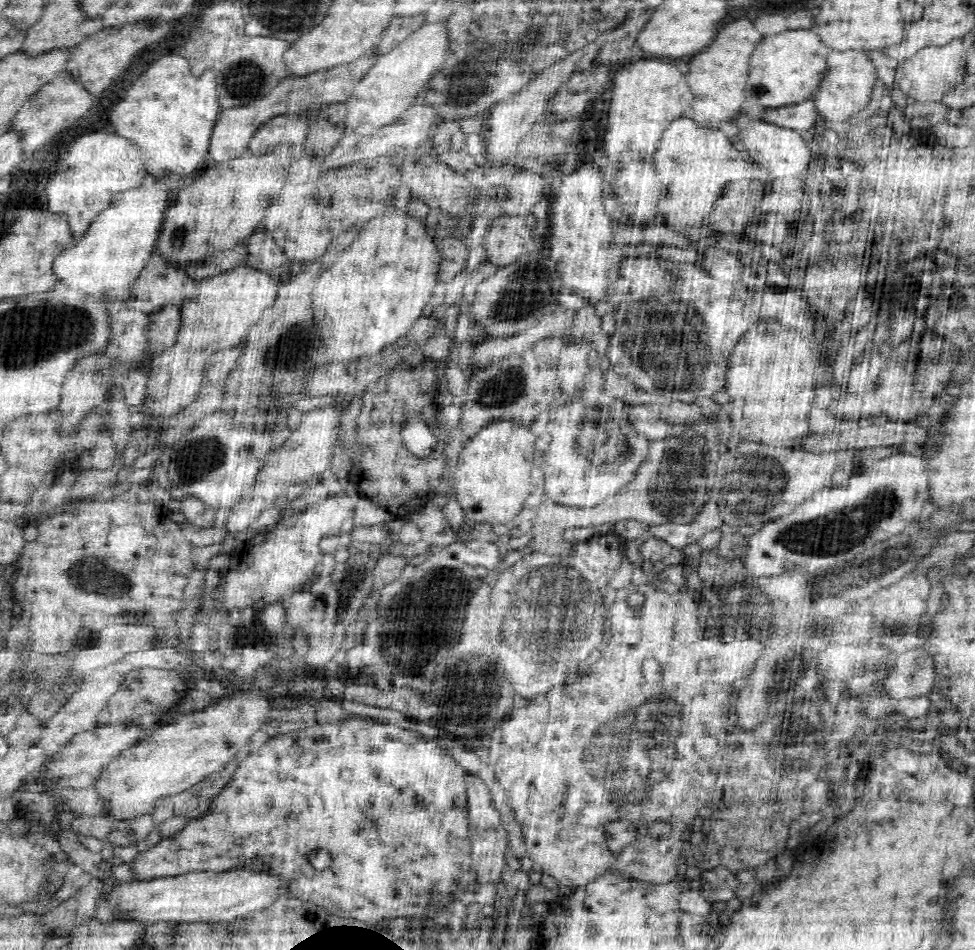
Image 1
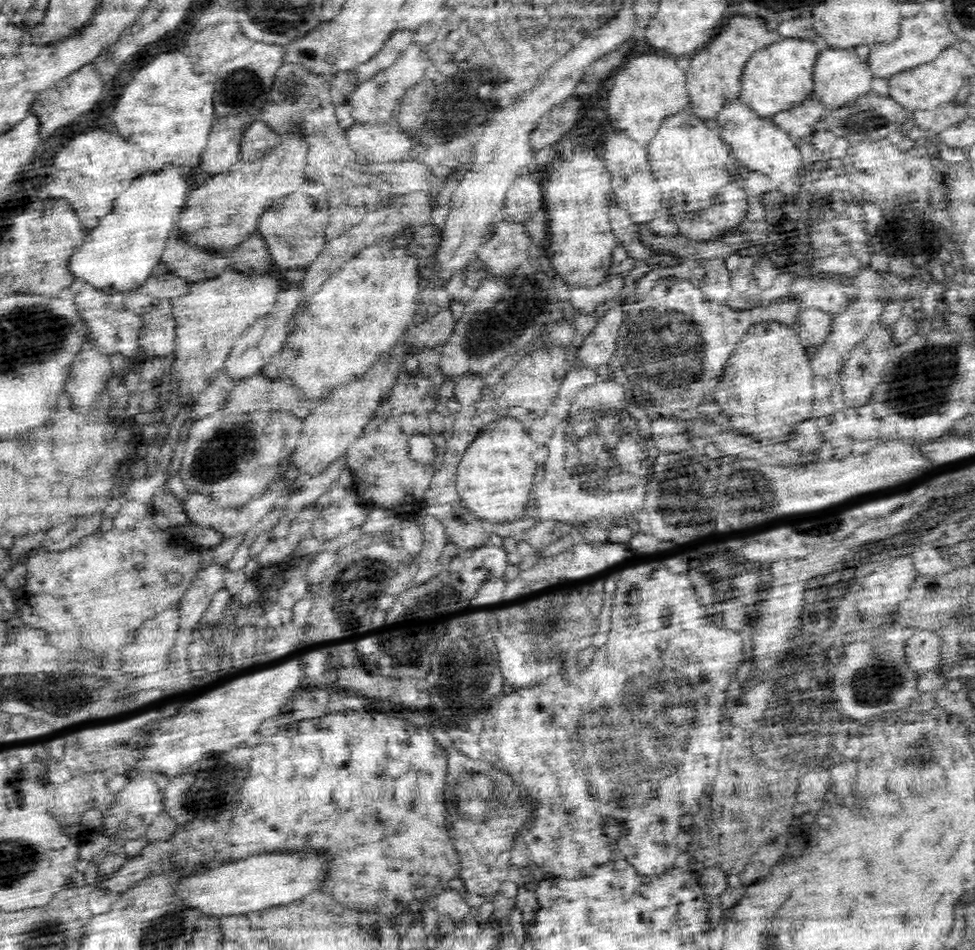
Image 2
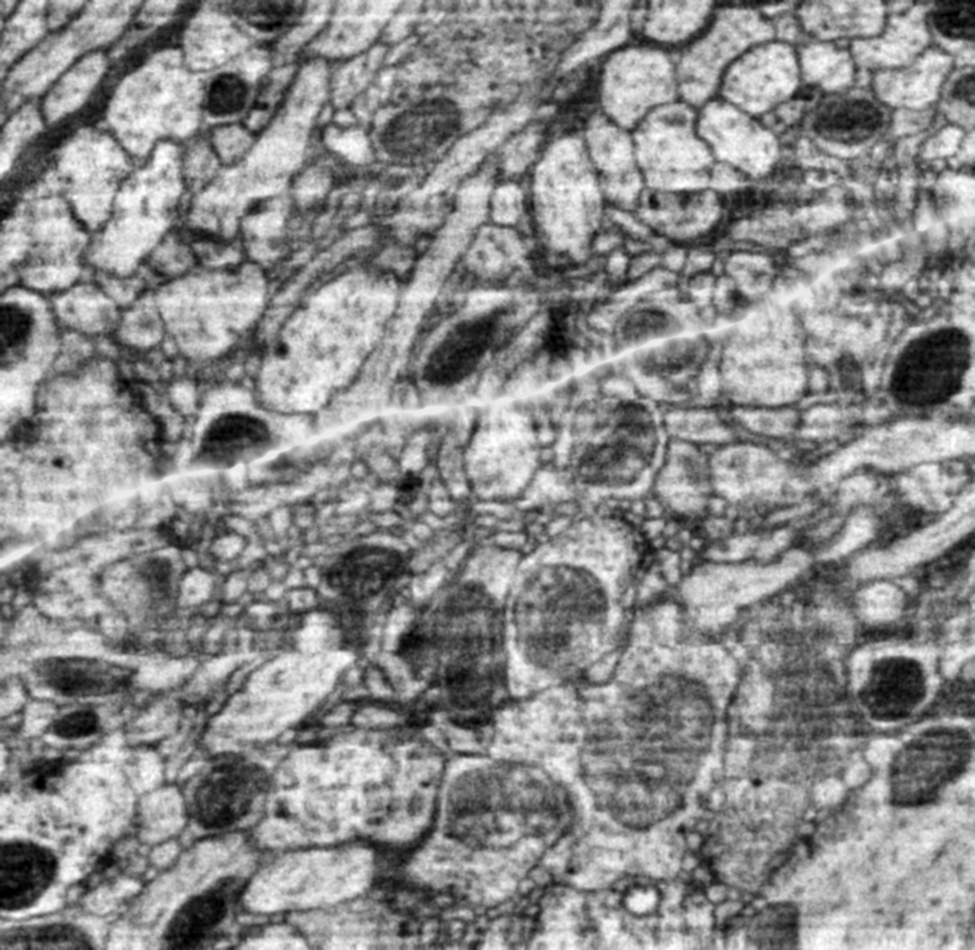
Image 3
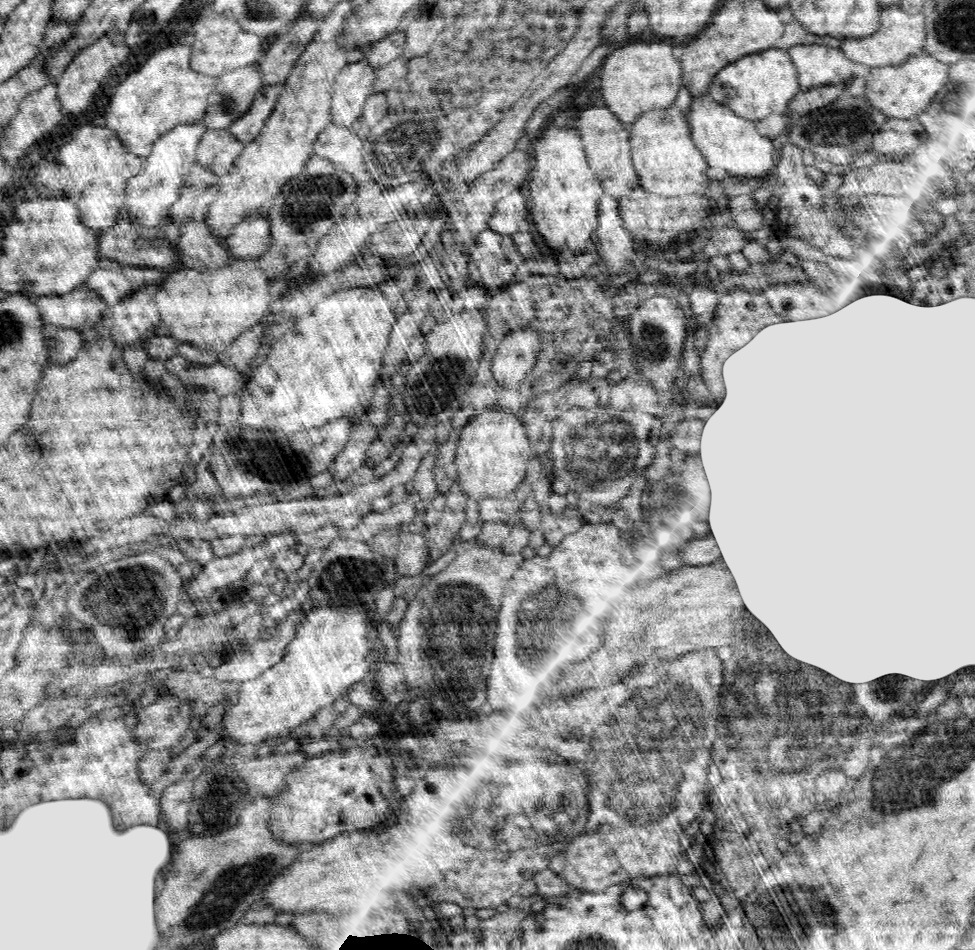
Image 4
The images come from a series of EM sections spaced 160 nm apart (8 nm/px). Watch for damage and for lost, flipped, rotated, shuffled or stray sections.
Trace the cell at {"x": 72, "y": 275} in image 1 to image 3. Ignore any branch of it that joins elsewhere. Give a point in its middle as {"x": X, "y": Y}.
{"x": 146, "y": 208}

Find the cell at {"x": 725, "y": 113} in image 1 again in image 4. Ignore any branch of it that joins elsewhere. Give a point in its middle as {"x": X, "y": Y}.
{"x": 743, "y": 28}

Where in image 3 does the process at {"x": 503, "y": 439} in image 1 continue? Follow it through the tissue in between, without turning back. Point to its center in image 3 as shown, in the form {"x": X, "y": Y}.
{"x": 503, "y": 455}

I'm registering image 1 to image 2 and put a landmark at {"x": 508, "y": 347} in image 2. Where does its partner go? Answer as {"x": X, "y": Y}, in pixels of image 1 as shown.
{"x": 507, "y": 342}

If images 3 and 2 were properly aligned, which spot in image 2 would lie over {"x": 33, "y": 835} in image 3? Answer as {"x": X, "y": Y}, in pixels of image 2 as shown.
{"x": 23, "y": 828}

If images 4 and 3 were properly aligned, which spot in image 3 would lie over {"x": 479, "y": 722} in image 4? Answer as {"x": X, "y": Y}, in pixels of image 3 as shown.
{"x": 489, "y": 713}

